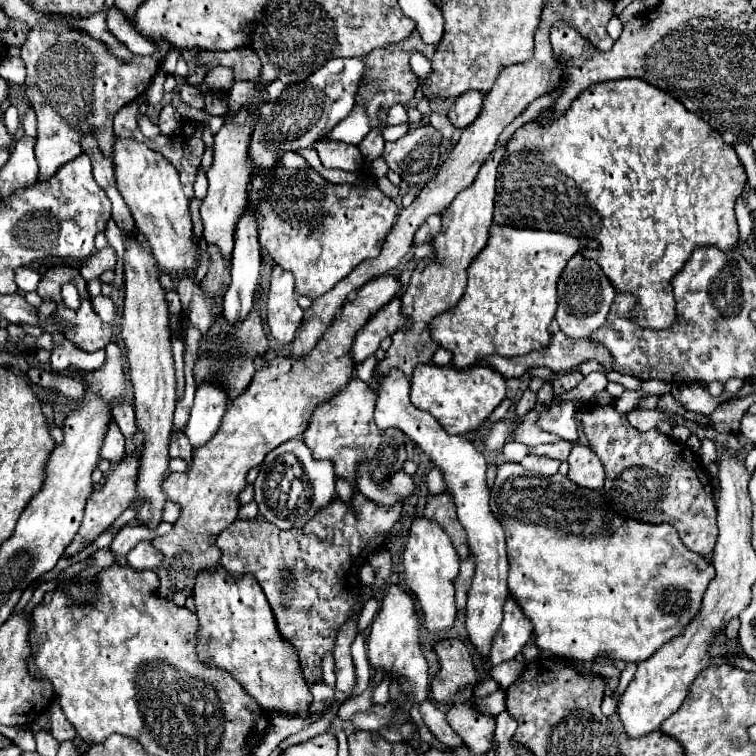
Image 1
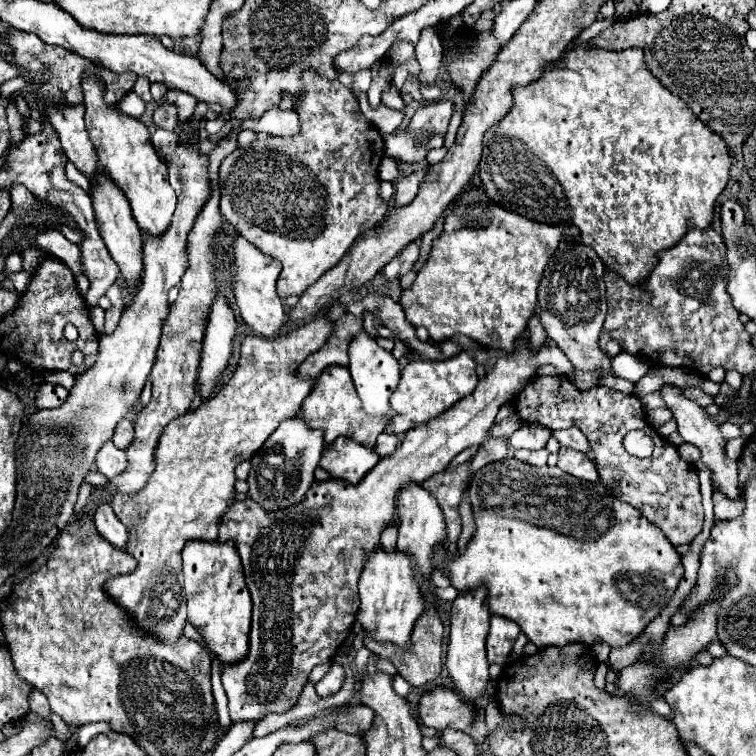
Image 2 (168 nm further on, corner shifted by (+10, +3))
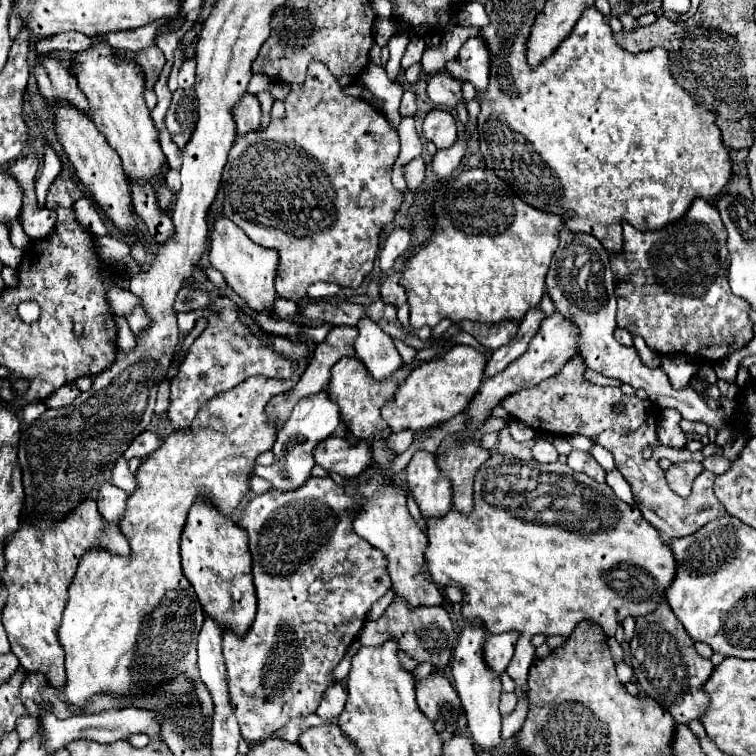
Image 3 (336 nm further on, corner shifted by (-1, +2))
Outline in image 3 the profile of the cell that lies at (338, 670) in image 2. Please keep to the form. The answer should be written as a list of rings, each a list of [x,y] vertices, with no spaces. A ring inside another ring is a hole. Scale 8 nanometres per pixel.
[[[336,683],[336,685],[332,685],[332,689],[328,689],[328,693],[324,693],[322,703],[316,709],[316,715],[322,719],[336,719],[344,711],[344,703],[346,703],[344,687],[340,683]]]

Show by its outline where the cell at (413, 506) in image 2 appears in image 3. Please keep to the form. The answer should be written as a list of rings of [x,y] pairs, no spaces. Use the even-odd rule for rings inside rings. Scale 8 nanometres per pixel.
[[[416,451],[406,467],[406,483],[426,519],[452,509],[452,483],[438,469],[436,455]]]

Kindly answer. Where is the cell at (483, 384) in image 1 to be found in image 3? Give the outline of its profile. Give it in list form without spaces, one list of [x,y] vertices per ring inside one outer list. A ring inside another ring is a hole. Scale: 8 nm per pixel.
[[[452,345],[442,357],[418,363],[412,373],[396,387],[392,401],[388,401],[382,409],[382,417],[392,429],[392,433],[400,433],[404,429],[420,431],[428,427],[436,427],[456,413],[468,409],[474,393],[480,389],[482,371],[486,365],[486,357],[472,349],[470,345]]]

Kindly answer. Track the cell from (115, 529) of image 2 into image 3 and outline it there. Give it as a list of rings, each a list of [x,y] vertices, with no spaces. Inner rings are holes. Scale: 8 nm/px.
[[[102,481],[100,491],[98,491],[98,511],[104,519],[112,521],[118,525],[120,521],[120,513],[124,511],[124,501],[126,501],[126,493],[122,489],[118,489],[116,485],[112,485],[110,481]]]

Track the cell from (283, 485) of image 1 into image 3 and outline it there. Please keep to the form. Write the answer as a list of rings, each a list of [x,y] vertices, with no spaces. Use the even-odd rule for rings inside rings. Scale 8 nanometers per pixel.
[[[326,389],[308,397],[302,397],[294,407],[292,417],[278,431],[278,437],[272,449],[276,461],[270,467],[254,467],[252,475],[270,481],[272,487],[278,491],[298,489],[310,477],[310,469],[314,467],[312,449],[316,447],[316,441],[322,441],[324,437],[332,435],[338,425],[340,425],[340,411],[338,411],[338,405],[330,399]]]

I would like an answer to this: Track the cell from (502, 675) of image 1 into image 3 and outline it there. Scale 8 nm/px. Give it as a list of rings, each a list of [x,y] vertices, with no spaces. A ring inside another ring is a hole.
[[[434,671],[426,679],[416,681],[416,699],[418,699],[418,707],[434,723],[434,729],[438,733],[466,731],[466,717],[458,693],[450,685],[446,675]]]

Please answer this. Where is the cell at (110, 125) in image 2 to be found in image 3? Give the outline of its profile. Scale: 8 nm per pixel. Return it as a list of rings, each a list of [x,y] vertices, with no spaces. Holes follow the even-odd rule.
[[[106,41],[94,43],[84,51],[78,51],[72,59],[74,75],[78,79],[78,87],[88,97],[90,119],[96,123],[98,131],[106,137],[108,145],[120,155],[124,171],[128,177],[142,183],[144,179],[156,189],[156,199],[162,209],[174,197],[172,191],[158,183],[158,173],[166,167],[166,157],[158,143],[158,129],[152,123],[150,109],[144,103],[144,77],[142,69],[136,61],[116,61],[118,49],[110,47]]]

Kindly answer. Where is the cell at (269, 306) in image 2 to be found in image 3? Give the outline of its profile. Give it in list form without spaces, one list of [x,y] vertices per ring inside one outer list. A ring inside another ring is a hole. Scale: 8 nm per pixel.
[[[220,215],[214,221],[210,231],[210,265],[216,267],[226,283],[254,309],[254,311],[270,311],[274,299],[278,297],[274,291],[274,275],[276,275],[276,259],[278,253],[274,249],[266,249],[256,245],[236,223],[228,217]]]

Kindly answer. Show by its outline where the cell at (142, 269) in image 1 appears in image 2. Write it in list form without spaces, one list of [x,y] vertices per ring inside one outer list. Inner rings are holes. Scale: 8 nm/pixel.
[[[101,172],[101,178],[93,184],[91,198],[93,198],[93,210],[95,210],[99,234],[105,242],[111,258],[117,262],[123,280],[131,288],[131,294],[135,294],[135,290],[139,288],[139,282],[141,282],[141,272],[143,272],[143,236],[141,236],[141,230],[137,228],[137,222],[133,220],[133,216],[129,212],[129,202],[125,200],[125,196],[121,196],[119,188],[113,188],[113,184],[109,184],[109,180],[105,180],[103,172]]]

